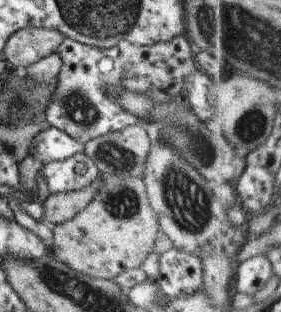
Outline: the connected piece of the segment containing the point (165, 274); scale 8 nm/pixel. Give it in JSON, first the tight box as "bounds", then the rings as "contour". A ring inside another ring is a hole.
{"bounds":[157,246,203,296],"contour":[[[173,246],[159,260],[157,284],[165,296],[190,295],[203,287],[202,260],[197,255]]]}

